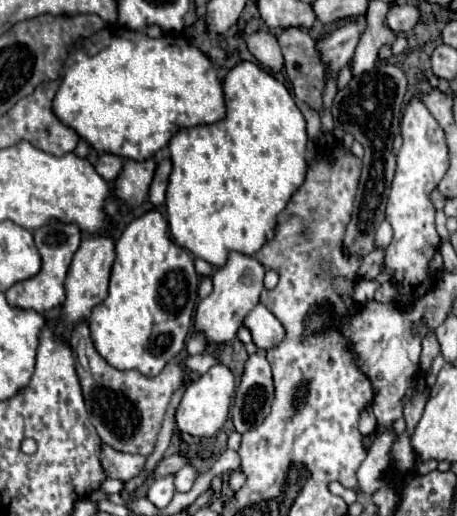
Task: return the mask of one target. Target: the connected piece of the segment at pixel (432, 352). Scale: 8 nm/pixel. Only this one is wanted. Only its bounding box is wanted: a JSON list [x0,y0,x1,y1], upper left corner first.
[421,333,439,371]

